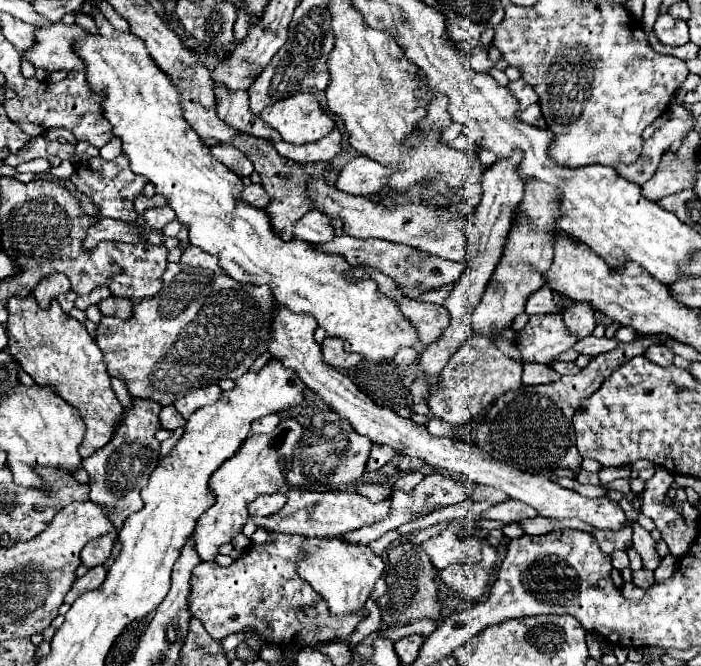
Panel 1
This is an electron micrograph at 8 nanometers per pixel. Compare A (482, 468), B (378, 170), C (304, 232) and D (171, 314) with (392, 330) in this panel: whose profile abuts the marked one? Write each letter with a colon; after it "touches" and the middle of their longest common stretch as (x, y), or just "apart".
A: touches (299, 313)
B: apart
C: touches (303, 240)
D: touches (252, 284)

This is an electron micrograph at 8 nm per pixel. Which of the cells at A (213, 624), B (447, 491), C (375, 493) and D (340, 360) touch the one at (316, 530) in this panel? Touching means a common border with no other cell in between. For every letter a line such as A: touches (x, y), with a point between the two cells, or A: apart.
A: touches (288, 533)
B: touches (372, 523)
C: touches (368, 499)
D: apart

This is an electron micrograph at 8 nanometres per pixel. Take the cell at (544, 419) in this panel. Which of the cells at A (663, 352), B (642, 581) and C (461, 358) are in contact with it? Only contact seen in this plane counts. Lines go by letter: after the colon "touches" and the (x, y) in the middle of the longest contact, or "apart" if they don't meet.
A: touches (652, 344)
B: apart
C: touches (503, 394)

